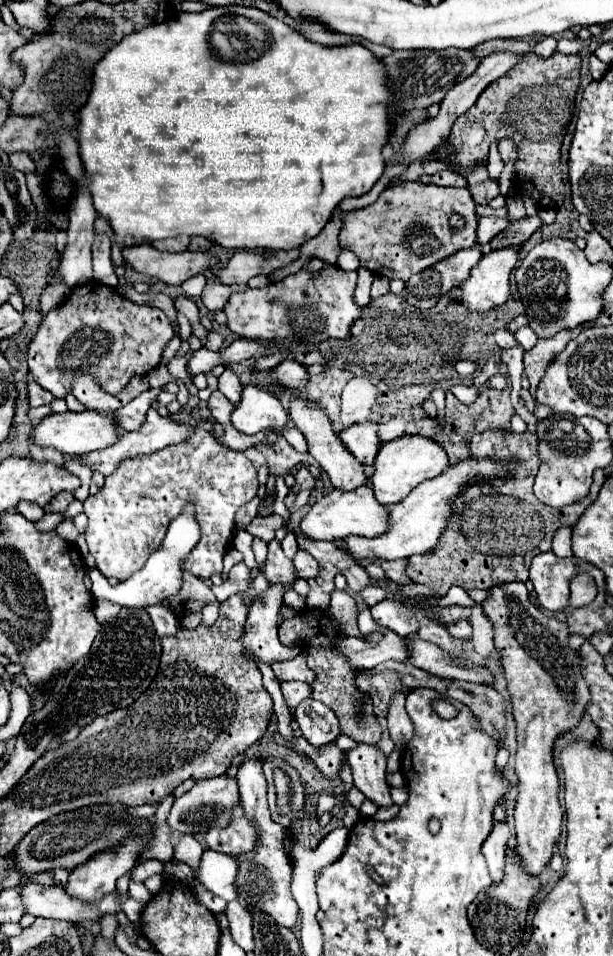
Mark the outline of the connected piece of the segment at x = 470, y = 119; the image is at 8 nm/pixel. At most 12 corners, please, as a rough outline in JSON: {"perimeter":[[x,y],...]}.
{"perimeter":[[525,53],[489,83],[439,153],[477,205],[499,195],[491,143],[517,145],[515,181],[563,205],[559,149],[579,55]]}

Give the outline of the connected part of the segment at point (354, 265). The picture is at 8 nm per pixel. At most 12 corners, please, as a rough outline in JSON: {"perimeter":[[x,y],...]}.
{"perimeter":[[339,249],[337,265],[347,271],[359,269],[351,249]]}

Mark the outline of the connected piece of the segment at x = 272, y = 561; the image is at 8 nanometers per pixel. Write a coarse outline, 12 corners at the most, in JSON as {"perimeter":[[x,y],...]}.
{"perimeter":[[269,543],[263,573],[269,583],[293,583],[293,561]]}

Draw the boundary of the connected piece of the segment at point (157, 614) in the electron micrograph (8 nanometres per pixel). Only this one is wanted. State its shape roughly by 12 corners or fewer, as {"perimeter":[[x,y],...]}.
{"perimeter":[[163,605],[147,609],[159,637],[175,635],[179,621]]}

